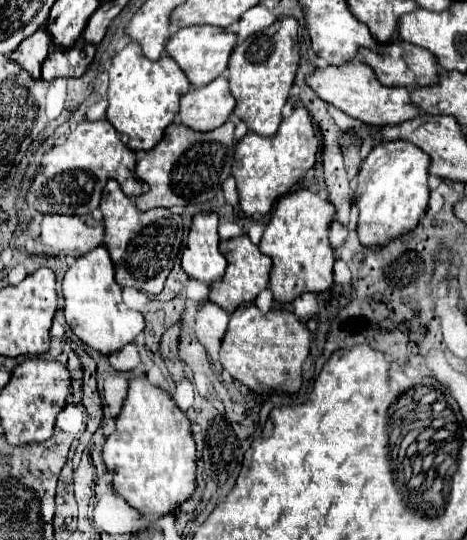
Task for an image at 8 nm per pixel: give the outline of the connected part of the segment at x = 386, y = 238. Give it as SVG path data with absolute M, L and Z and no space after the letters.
M382 142L372 148L360 166L356 208L358 238L362 246L386 246L392 238L416 228L428 204L428 166L430 156L410 142Z

